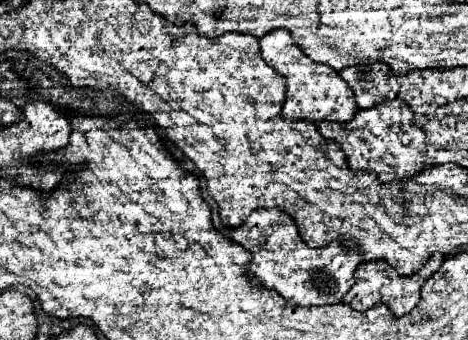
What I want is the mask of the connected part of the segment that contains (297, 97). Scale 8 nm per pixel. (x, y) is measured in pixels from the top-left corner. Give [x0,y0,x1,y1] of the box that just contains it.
[260,29,356,123]

